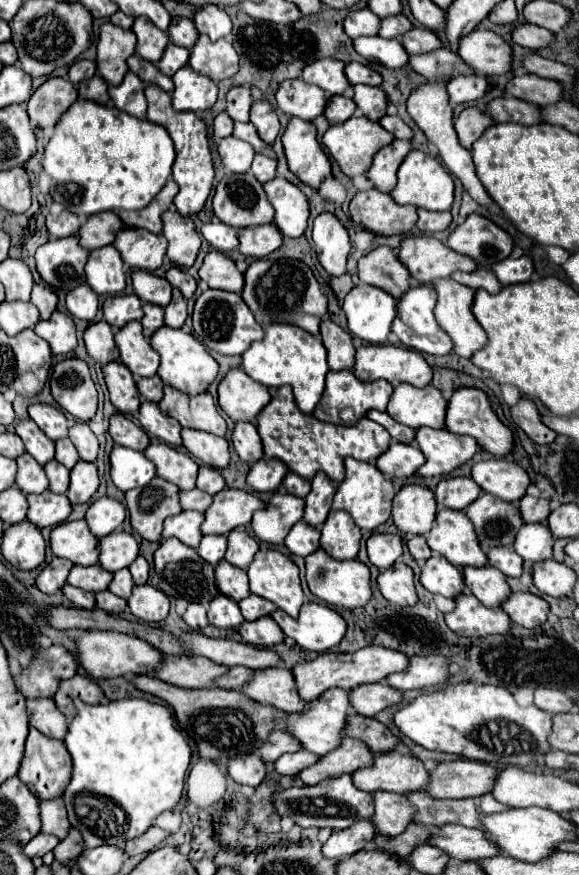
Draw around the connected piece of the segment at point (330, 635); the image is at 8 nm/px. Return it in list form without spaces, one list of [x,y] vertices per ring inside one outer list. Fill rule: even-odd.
[[[315,602],[303,604],[297,618],[287,616],[283,610],[275,610],[271,616],[277,620],[285,636],[311,652],[325,652],[337,646],[347,630],[345,620],[335,610]]]

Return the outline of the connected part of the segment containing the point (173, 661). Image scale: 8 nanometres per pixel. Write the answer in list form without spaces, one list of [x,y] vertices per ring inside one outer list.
[[[165,656],[155,676],[179,688],[211,688],[215,680],[227,672],[227,666],[217,666],[203,656]]]

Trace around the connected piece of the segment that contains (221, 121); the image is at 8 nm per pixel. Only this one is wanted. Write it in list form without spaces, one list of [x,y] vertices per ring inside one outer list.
[[[221,112],[215,116],[215,126],[213,126],[213,132],[215,132],[215,138],[227,138],[233,134],[233,120],[229,118],[227,112]]]

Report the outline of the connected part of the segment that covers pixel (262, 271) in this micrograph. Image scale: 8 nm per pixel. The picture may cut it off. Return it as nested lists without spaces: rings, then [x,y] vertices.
[[[255,260],[245,272],[245,286],[241,292],[245,304],[261,326],[283,322],[319,336],[319,320],[327,312],[327,296],[321,292],[311,268],[301,260]]]

